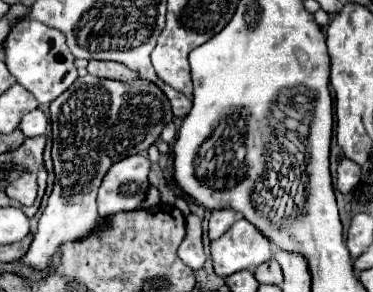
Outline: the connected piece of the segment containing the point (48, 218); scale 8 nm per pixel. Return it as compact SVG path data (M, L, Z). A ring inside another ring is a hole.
M84 75L74 85L50 103L52 115L52 159L54 159L54 189L40 217L38 233L24 255L24 263L42 271L50 265L52 253L66 241L82 239L96 223L96 191L114 163L124 157L146 151L160 137L166 123L172 121L168 97L154 83L134 79L130 83L114 79L98 79Z

